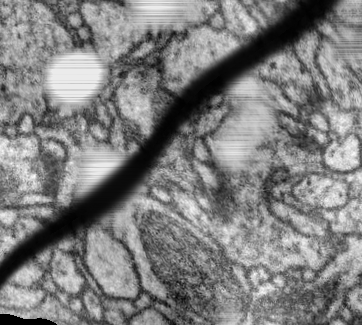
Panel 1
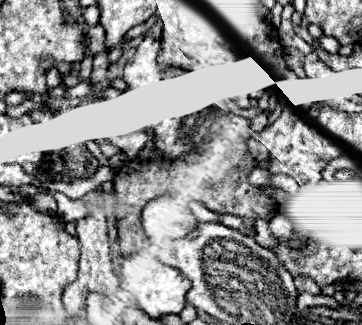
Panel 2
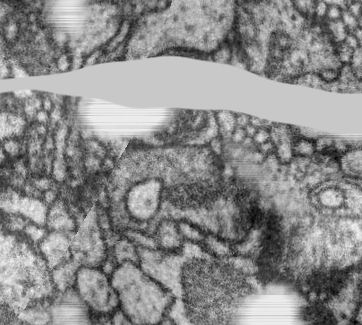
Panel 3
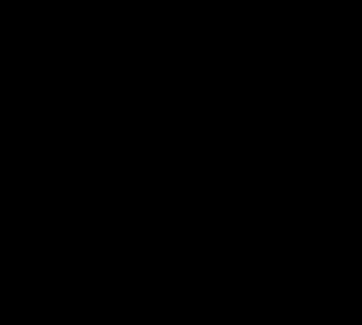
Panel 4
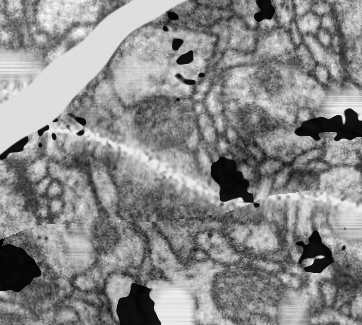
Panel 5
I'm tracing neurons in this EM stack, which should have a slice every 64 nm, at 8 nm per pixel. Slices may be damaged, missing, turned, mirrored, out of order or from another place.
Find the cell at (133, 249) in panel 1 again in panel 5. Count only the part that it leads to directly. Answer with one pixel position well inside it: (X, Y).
(246, 301)

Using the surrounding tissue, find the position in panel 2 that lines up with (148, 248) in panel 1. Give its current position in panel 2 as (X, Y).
(198, 265)

